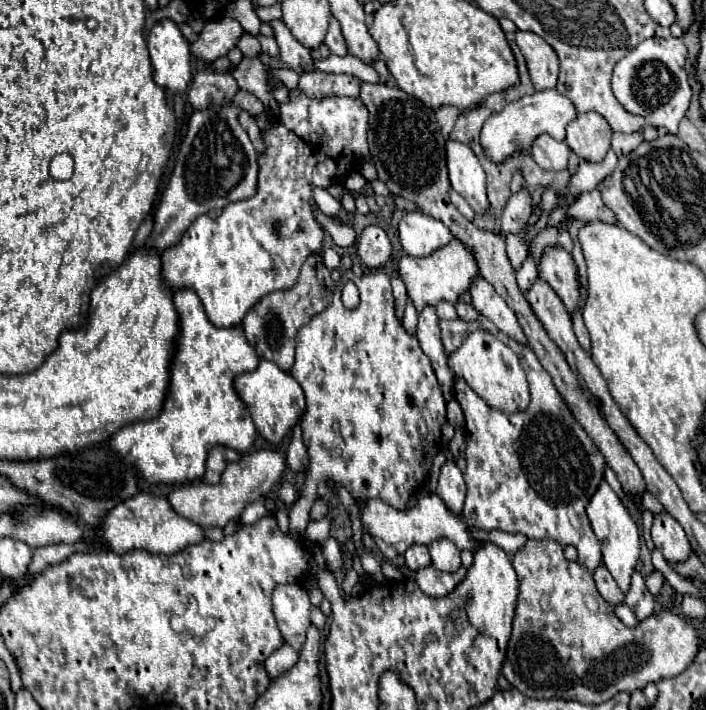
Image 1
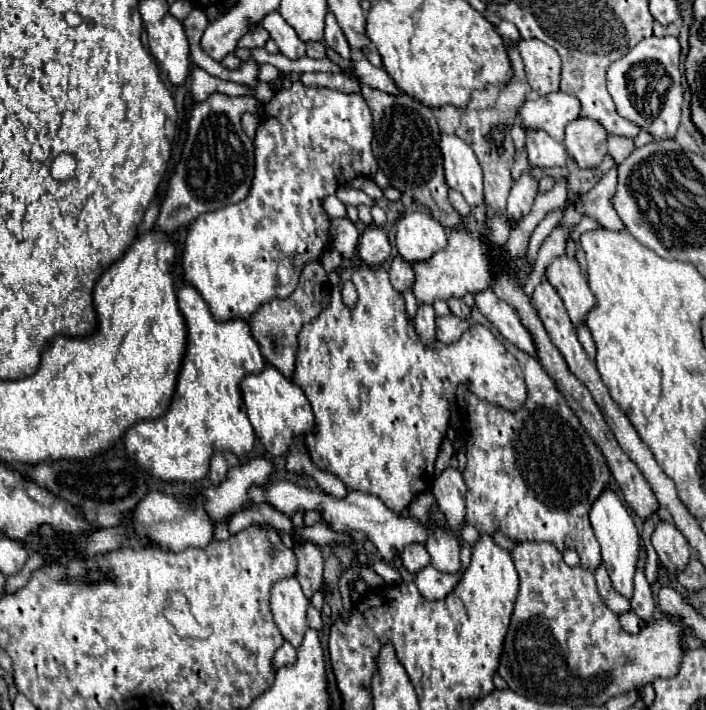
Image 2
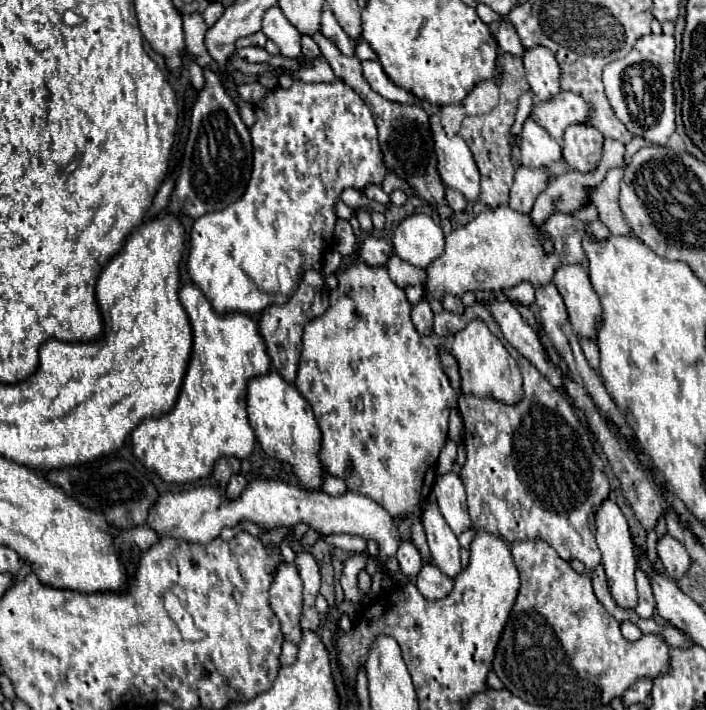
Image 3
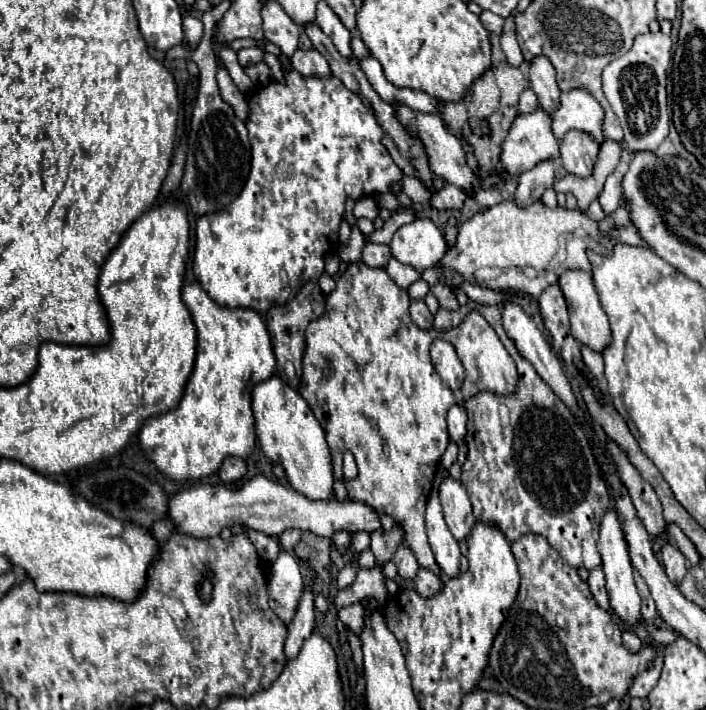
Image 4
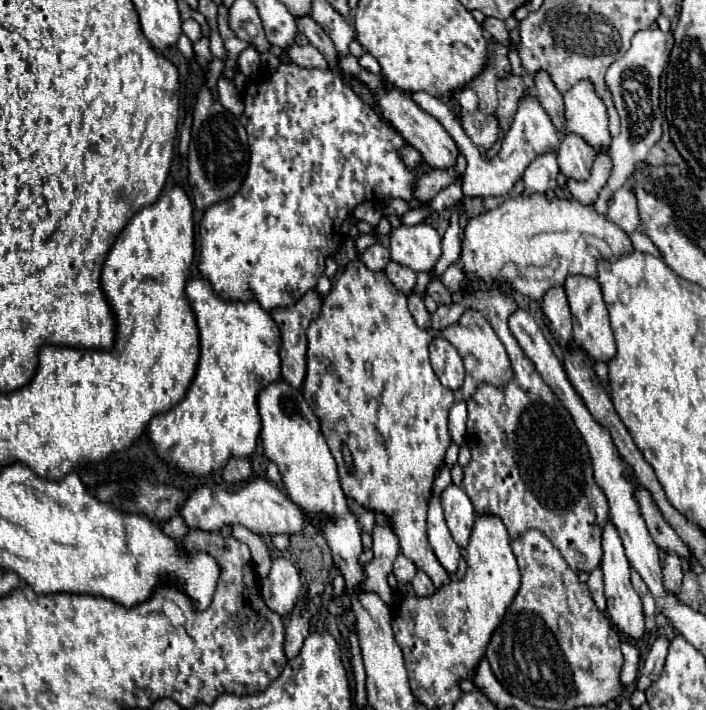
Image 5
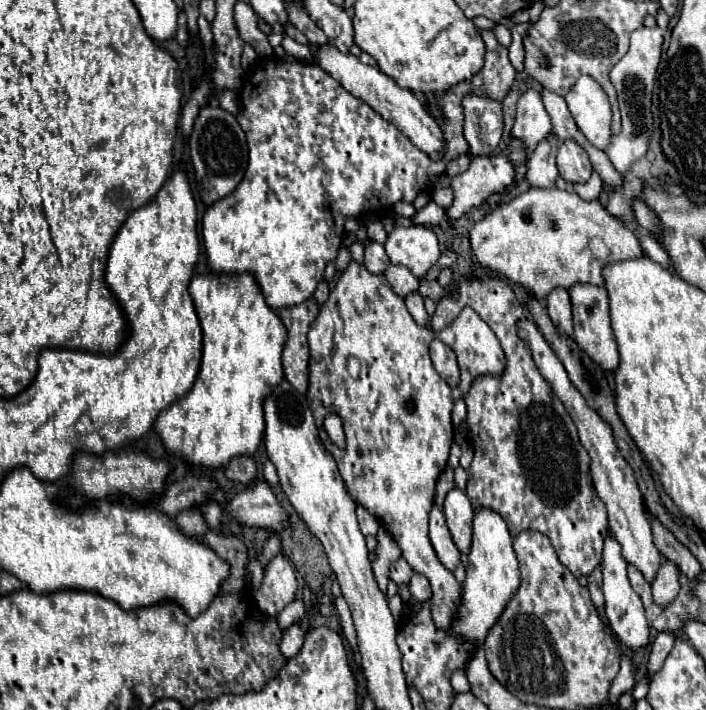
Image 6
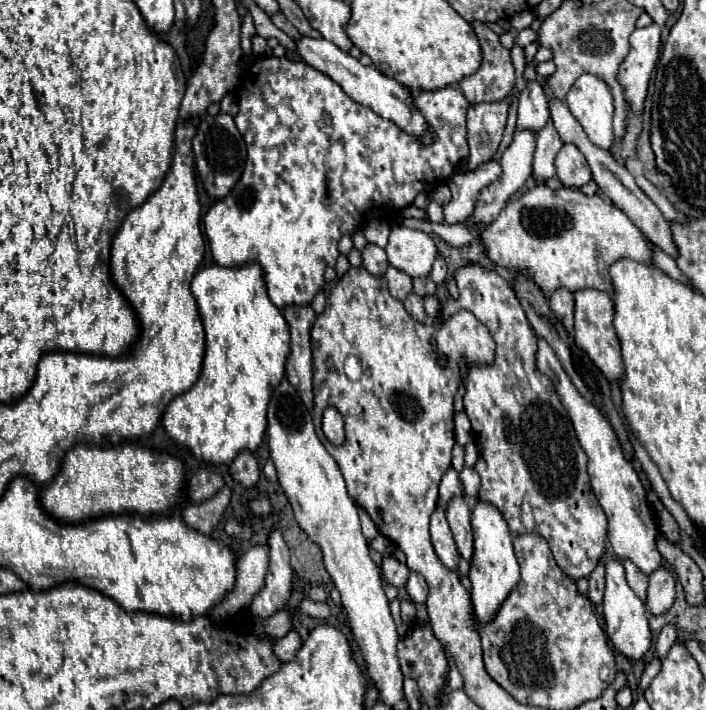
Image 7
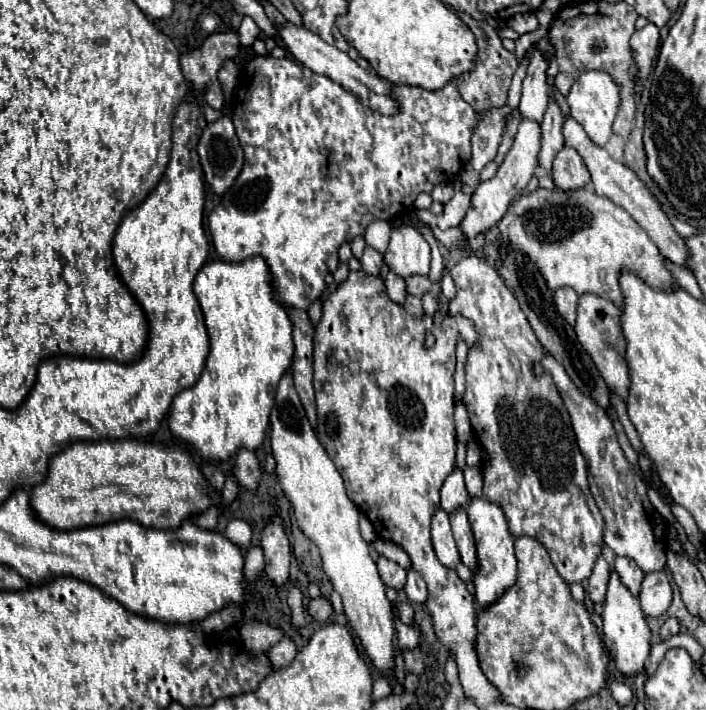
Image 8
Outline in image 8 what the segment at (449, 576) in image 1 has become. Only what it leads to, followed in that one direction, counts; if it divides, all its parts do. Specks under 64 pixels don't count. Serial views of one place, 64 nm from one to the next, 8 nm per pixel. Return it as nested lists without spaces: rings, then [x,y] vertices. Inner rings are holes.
[[[408,570],[408,580],[404,586],[404,592],[412,604],[424,604],[426,602],[426,598],[428,598],[426,582],[416,570]]]

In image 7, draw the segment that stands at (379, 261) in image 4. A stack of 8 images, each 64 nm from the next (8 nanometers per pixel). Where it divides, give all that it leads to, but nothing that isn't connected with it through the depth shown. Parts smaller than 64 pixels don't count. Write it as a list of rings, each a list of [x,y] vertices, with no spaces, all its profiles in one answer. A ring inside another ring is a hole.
[[[368,244],[362,250],[362,260],[364,260],[364,268],[368,268],[368,272],[372,272],[372,276],[382,276],[388,268],[388,258],[384,248],[376,246],[376,244]]]

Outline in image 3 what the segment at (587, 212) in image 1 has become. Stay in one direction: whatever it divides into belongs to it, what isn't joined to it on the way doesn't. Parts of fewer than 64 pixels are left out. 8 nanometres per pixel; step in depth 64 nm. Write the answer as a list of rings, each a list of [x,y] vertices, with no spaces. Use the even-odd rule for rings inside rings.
[[[610,168],[606,178],[592,190],[588,202],[598,210],[598,216],[606,224],[610,234],[628,236],[630,234],[628,224],[624,224],[624,218],[620,216],[618,194],[620,194],[620,168]]]

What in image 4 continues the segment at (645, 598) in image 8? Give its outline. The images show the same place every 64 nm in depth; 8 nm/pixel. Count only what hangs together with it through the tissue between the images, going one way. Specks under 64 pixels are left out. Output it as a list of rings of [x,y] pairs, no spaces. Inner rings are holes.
[[[666,542],[666,544],[662,546],[662,562],[664,562],[664,570],[666,570],[668,578],[670,578],[674,584],[678,584],[678,582],[684,578],[684,574],[686,574],[688,568],[686,568],[686,558],[684,558],[684,554],[678,550],[676,544]]]

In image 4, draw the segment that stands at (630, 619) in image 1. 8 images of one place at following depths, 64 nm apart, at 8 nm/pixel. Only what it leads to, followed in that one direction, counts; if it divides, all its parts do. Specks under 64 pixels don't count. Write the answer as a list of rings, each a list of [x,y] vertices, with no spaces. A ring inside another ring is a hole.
[[[628,628],[622,632],[622,640],[624,640],[624,646],[626,646],[628,650],[632,650],[632,652],[636,652],[636,650],[642,646],[640,636],[638,636],[634,630],[628,630]]]

